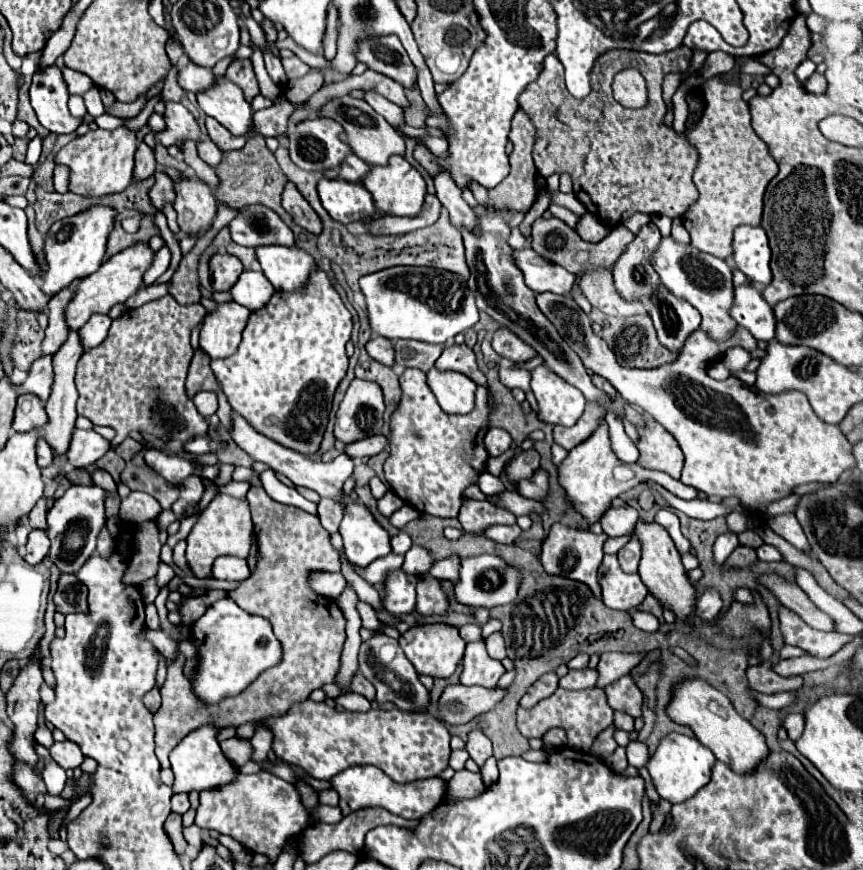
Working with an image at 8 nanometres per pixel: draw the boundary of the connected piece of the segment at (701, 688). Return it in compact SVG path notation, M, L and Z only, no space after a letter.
M684 680L678 690L674 690L674 696L668 704L668 716L678 724L690 726L696 738L736 774L752 774L770 754L766 736L756 730L746 718L742 718L720 690L712 688L704 680Z

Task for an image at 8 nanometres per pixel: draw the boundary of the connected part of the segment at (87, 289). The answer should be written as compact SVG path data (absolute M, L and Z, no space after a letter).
M134 242L132 246L128 246L126 250L120 250L118 254L114 254L112 258L108 258L106 262L102 262L102 266L90 274L90 278L84 278L74 294L74 300L68 304L68 310L66 310L66 316L68 316L68 326L72 330L78 330L82 328L88 318L96 312L110 312L110 308L114 304L120 304L120 302L126 302L130 296L134 296L144 280L144 272L152 266L152 260L154 260L154 250L150 248L148 242Z

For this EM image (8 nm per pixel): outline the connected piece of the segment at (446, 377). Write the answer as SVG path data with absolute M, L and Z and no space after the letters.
M428 372L428 384L440 408L448 414L468 414L476 406L476 384L460 372Z

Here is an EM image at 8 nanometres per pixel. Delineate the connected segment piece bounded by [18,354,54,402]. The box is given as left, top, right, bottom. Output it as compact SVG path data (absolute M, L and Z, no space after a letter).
M40 356L32 368L30 374L26 378L24 384L18 386L20 394L32 392L38 398L42 398L42 402L46 402L46 398L50 396L50 382L54 382L54 370L52 370L52 356Z

